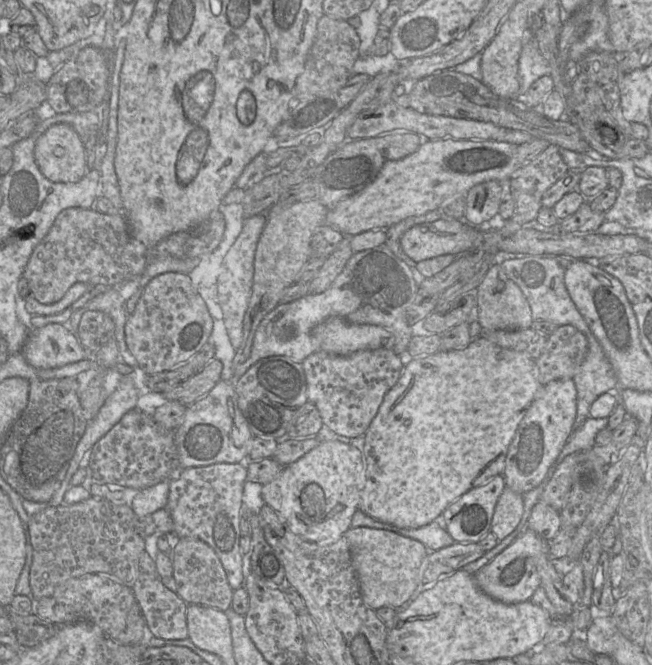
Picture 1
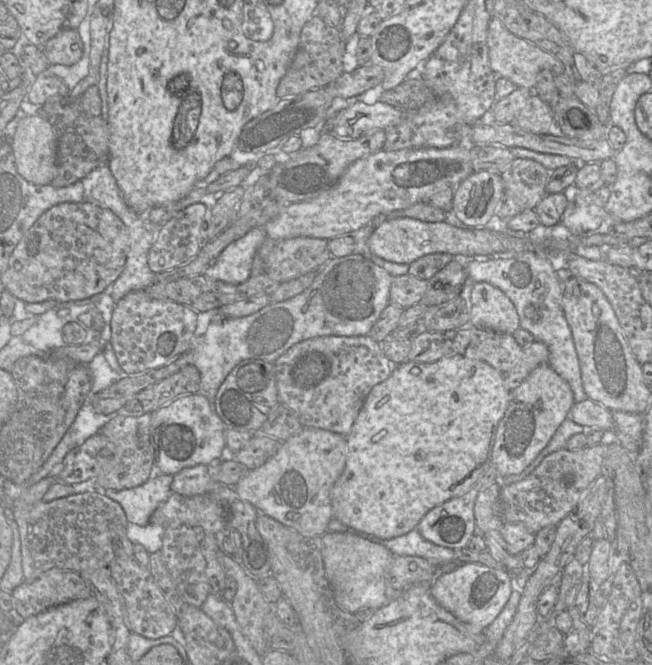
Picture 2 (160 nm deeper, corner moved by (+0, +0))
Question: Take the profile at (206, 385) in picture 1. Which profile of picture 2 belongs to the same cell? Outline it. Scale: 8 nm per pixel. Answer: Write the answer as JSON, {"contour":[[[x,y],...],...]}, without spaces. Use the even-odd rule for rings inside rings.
{"contour":[[[187,365],[179,372],[137,393],[126,403],[124,409],[131,415],[153,413],[177,398],[196,394],[200,380],[198,369],[194,365]]]}

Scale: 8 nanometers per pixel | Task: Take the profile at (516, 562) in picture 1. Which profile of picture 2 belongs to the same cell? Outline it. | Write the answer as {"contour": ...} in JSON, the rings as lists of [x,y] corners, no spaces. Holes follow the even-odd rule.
{"contour":[[[465,563],[455,570],[434,579],[430,592],[433,598],[457,619],[465,623],[474,634],[480,634],[498,616],[513,591],[513,576],[506,569],[494,569],[476,563]]]}

